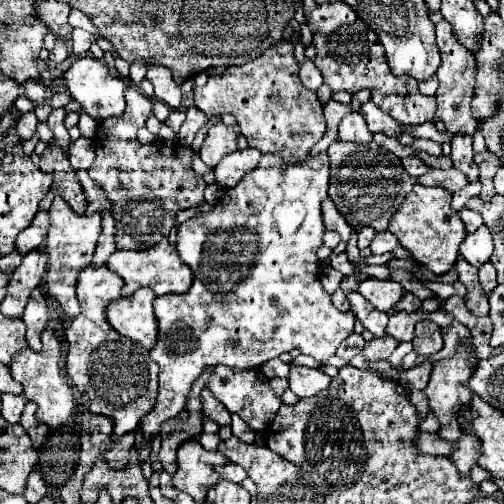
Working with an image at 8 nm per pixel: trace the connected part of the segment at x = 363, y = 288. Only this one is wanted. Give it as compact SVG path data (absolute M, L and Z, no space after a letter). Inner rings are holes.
M367 278L359 282L359 294L377 310L389 312L403 296L403 286L393 280Z

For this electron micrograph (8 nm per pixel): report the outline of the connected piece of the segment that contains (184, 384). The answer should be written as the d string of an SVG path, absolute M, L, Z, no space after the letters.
M319 152L297 164L287 164L283 158L266 154L255 172L249 172L237 186L229 188L211 212L201 212L179 226L177 252L181 260L193 268L193 284L187 294L165 294L153 302L159 338L149 352L161 370L155 410L141 420L145 436L153 438L159 434L161 424L175 418L185 408L189 388L205 366L225 364L239 370L259 368L291 348L299 348L301 354L309 354L323 364L335 354L341 340L353 332L355 314L337 310L319 282L321 264L317 248L323 244L321 238L327 230L321 218L321 202L329 196L327 190L327 152Z

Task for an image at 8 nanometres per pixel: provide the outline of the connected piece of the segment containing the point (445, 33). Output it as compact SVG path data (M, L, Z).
M441 20L437 24L437 48L441 52L441 66L437 70L439 90L435 94L437 98L435 116L445 122L445 128L451 134L475 134L479 130L479 120L471 112L471 102L475 98L475 56L457 42L447 20Z

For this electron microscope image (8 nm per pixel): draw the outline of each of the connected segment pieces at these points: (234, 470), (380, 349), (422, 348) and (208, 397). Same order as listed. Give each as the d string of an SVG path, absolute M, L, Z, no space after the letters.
M227 462L223 466L217 466L217 470L219 470L219 476L221 478L231 480L231 482L237 482L237 484L241 484L247 478L247 472L241 466L233 464L233 462Z
M387 336L387 338L373 338L371 342L367 342L367 344L361 348L359 356L363 356L367 362L387 360L387 358L391 356L391 352L395 350L397 344L399 344L399 342L397 342L395 338L391 338L391 336Z
M421 320L415 326L415 338L413 338L413 348L417 356L433 356L443 348L443 336L441 336L441 326L437 326L431 320Z
M203 388L203 392L201 392L201 402L203 402L203 414L209 416L211 420L215 420L219 426L231 422L231 414L227 412L227 408L223 404L219 404L217 398L207 388Z

